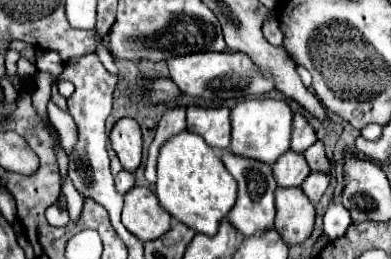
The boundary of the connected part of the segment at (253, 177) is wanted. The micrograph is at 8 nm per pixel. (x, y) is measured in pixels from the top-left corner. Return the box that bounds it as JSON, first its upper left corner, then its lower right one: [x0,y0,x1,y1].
[222,152,276,236]

